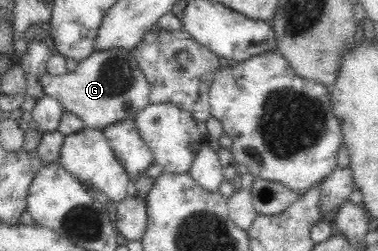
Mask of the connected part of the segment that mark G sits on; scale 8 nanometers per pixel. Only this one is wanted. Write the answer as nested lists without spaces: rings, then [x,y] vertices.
[[[110,47],[95,50],[87,59],[78,63],[72,73],[40,75],[40,86],[45,96],[61,102],[65,110],[79,116],[85,126],[102,129],[125,118],[134,118],[148,103],[150,83],[147,81],[133,50]]]

